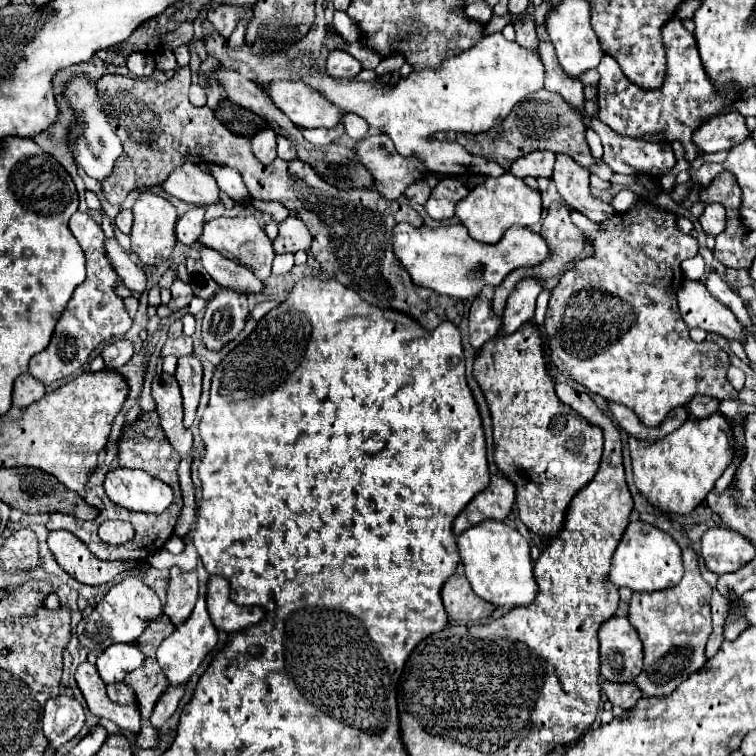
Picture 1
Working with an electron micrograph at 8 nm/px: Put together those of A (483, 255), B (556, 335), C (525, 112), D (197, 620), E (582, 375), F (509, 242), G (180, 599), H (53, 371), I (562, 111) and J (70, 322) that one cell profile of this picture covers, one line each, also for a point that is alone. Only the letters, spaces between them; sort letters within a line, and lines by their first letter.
A F
B E
C I
D
G
H J

